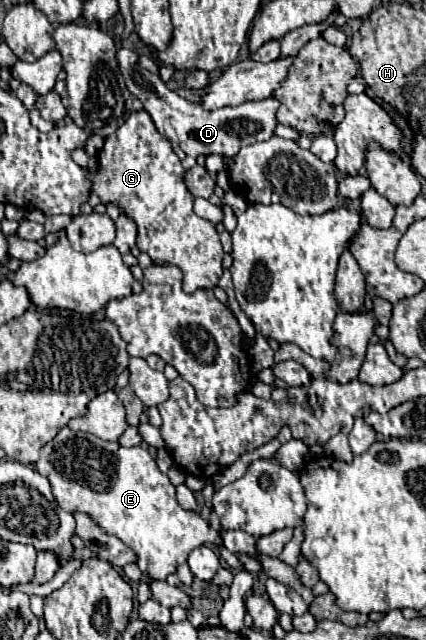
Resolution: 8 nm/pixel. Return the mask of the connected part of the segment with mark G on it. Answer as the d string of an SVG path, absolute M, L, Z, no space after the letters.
M145 110L133 112L117 132L105 138L105 146L99 152L99 164L101 164L101 170L89 172L89 178L93 182L93 192L99 194L103 204L115 202L121 208L121 212L125 212L137 222L139 250L147 252L155 264L179 266L183 272L183 290L187 294L191 294L197 288L215 288L223 274L223 268L221 268L223 248L219 242L219 234L213 222L203 220L193 212L193 194L189 194L183 182L185 170L181 166L181 160L173 152L169 140L157 134L155 124Z

